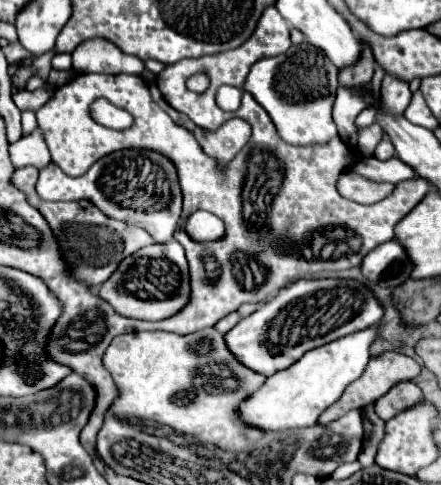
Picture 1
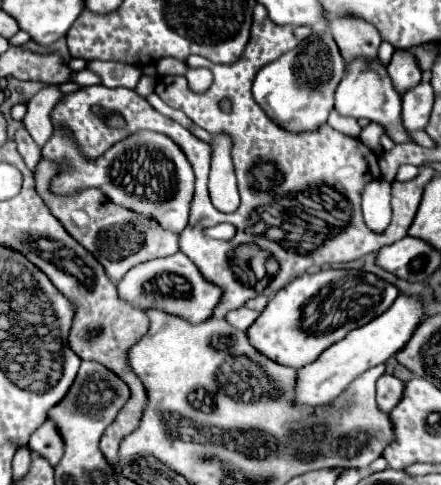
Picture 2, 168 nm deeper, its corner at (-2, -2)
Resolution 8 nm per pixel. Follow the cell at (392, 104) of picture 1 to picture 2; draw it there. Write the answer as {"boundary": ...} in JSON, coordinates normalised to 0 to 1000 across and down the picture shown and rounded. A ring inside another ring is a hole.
{"boundary":[[[898,103],[884,132],[880,132],[880,153],[889,153],[893,181],[912,194],[925,181],[943,177],[957,165],[957,144],[948,124],[925,107],[925,103]]]}

